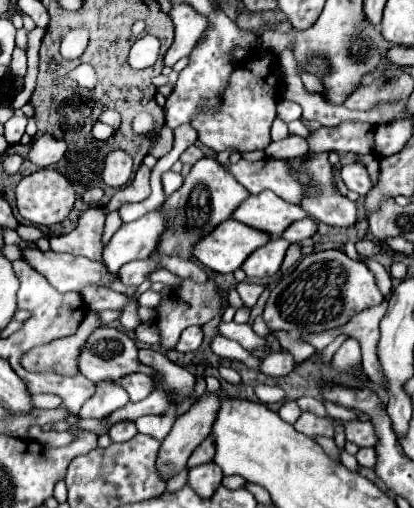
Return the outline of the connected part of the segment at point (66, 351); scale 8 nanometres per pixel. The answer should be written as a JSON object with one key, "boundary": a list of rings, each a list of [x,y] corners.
{"boundary":[[[88,312],[88,316],[84,318],[84,322],[80,324],[80,328],[78,328],[78,332],[74,336],[60,338],[60,340],[54,340],[50,344],[44,344],[44,346],[38,346],[38,348],[30,350],[22,358],[22,366],[26,370],[36,370],[36,368],[42,368],[42,366],[52,366],[60,374],[66,374],[66,376],[76,374],[78,372],[76,358],[80,354],[80,346],[100,326],[102,326],[102,322],[98,318],[98,312]]]}

